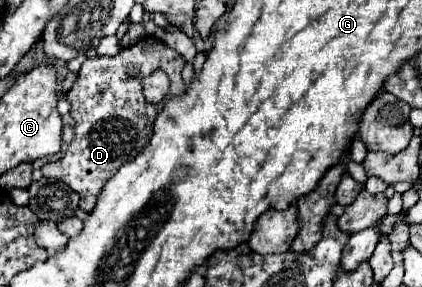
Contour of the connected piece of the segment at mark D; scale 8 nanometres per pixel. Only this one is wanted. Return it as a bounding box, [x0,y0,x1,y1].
[42,37,186,211]

